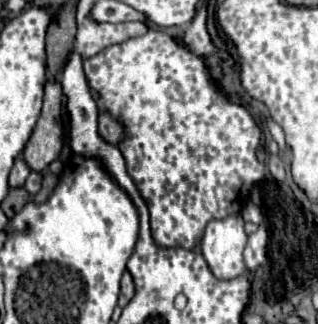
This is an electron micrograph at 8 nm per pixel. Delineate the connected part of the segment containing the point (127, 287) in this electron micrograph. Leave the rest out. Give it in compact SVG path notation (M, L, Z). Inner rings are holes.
M125 272L125 274L123 274L123 278L121 278L121 296L119 296L119 306L121 306L121 308L125 308L125 306L127 306L127 302L133 298L133 294L135 294L133 278L131 278L131 274L129 274L129 272Z

